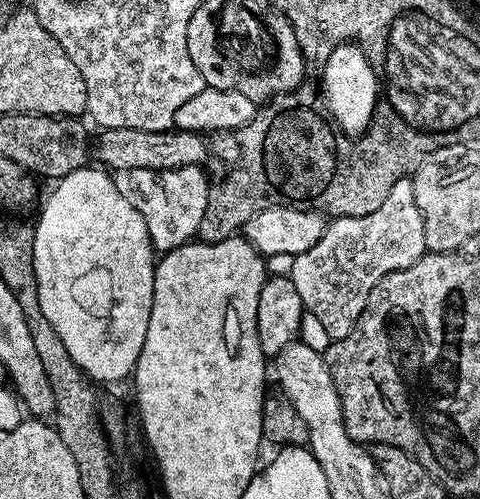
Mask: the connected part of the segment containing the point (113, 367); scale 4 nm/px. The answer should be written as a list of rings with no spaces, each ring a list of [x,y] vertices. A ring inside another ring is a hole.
[[[86,165],[75,169],[75,173],[67,173],[67,177],[56,180],[53,192],[45,204],[42,202],[41,216],[33,227],[33,264],[35,265],[35,281],[39,289],[39,309],[43,309],[43,317],[51,321],[51,329],[59,333],[59,341],[63,341],[67,353],[71,353],[71,361],[79,365],[79,369],[89,376],[94,384],[117,383],[120,379],[128,380],[132,376],[135,365],[139,361],[139,353],[143,353],[143,341],[147,338],[147,325],[151,321],[151,301],[153,300],[153,282],[155,281],[155,252],[153,242],[147,233],[145,218],[139,213],[132,198],[124,190],[113,184],[114,176],[97,165]]]

